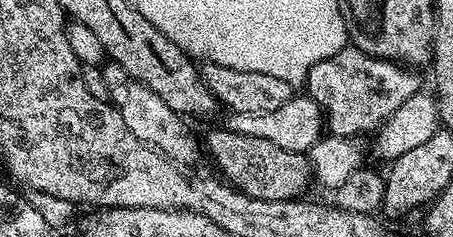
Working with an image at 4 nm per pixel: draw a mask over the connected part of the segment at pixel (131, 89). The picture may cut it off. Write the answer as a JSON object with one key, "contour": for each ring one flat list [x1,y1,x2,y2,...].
{"contour":[[108,63,102,67,104,81,109,90,109,100,116,108,127,130,139,138,147,146,155,151,163,153,168,160,182,166,193,166,200,156,203,156,203,148,191,133,186,129,188,124,180,113,171,110,169,106,153,90,143,86,137,79,130,78,117,64]]}

